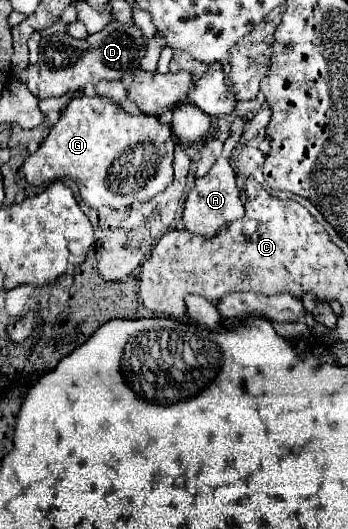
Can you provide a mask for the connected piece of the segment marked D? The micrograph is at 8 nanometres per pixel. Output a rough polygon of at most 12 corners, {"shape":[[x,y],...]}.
{"shape":[[139,28],[41,38],[39,98],[121,80],[145,56]]}

